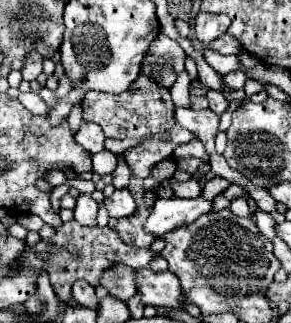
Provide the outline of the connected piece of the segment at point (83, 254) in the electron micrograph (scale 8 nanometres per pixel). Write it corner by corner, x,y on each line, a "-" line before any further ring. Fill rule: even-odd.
69,221
69,223
63,223
55,237
51,241
39,241
33,247
27,247
27,257
23,257
23,267
31,267
31,269
37,269
39,273
43,269
49,271
49,279
51,279
51,285
55,289
55,293
59,295
61,301
67,301
71,297
71,285
75,283
75,279
87,279
87,283
91,285
99,285
99,275
103,269
115,265
115,263
129,263
131,267
139,269
139,267
147,267
151,263
153,257
157,257
159,253
151,251
151,249
143,249
143,247
133,247
133,245
127,245
125,241
119,239
117,231
111,231
109,227
93,227
93,229
85,229
81,227
79,223
-
47,253
49,259
39,259
33,263
33,257
39,257

